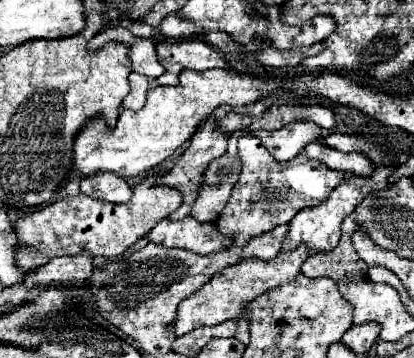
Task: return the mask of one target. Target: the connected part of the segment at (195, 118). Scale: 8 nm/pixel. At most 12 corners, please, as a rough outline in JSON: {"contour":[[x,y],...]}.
{"contour":[[219,68],[151,88],[115,128],[101,114],[75,134],[65,184],[99,172],[145,176],[217,106],[277,90]]}

